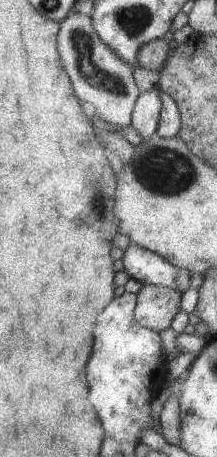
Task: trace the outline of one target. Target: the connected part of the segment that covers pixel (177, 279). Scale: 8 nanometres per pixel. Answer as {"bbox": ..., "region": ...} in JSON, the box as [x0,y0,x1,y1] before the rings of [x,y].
{"bbox":[121,244,191,293],"region":[[[132,244],[121,259],[128,276],[143,285],[171,287],[181,293],[191,287],[191,271],[173,265],[163,256]]]}

